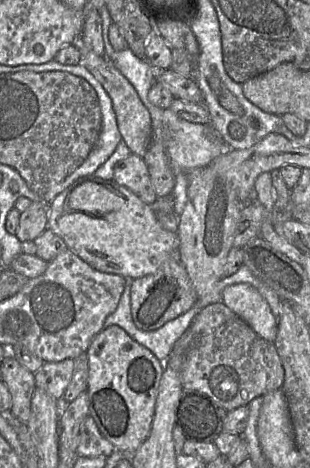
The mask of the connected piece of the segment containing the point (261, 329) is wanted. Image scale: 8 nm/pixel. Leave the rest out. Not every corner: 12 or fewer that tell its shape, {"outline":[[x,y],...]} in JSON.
{"outline":[[230,285],[222,303],[260,337],[275,341],[277,319],[255,287]]}

